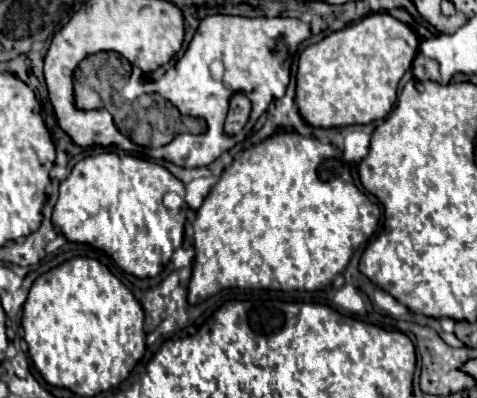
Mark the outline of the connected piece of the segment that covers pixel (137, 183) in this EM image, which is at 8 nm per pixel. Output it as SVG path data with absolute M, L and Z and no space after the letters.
M115 152L89 156L89 158L83 158L81 162L77 162L75 168L71 170L71 174L67 176L67 180L61 182L59 200L53 208L53 226L69 242L89 244L89 246L103 250L127 274L133 274L137 278L155 278L165 270L165 266L171 260L171 254L183 244L187 204L183 204L179 210L165 208L165 204L161 200L171 190L185 196L185 186L159 164L153 164L149 160L141 160L141 158L129 154Z

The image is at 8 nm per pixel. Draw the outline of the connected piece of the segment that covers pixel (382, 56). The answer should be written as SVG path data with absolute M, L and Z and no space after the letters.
M369 14L307 46L297 66L295 102L301 118L313 128L341 128L387 118L397 98L399 80L409 70L417 46L415 32L389 14Z

